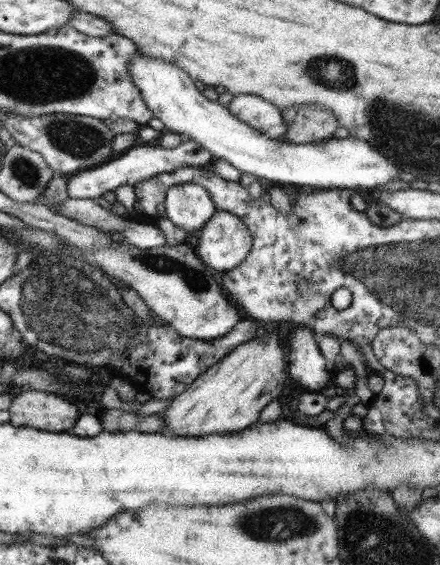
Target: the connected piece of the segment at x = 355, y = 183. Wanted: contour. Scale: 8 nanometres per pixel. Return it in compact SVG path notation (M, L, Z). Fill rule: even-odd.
M136 50L136 54L130 58L128 62L128 74L130 80L134 82L134 86L138 88L138 92L142 92L142 102L148 106L148 110L154 114L154 118L158 118L164 126L162 132L174 132L174 134L186 134L190 140L196 140L200 146L204 146L216 160L224 160L228 164L232 164L236 170L240 172L248 172L256 178L270 180L270 182L278 182L278 186L298 186L298 188L306 188L306 190L332 190L332 188L346 188L352 192L372 192L388 182L398 180L398 174L402 172L398 168L398 164L390 158L386 158L380 150L372 148L370 142L358 140L358 138L330 138L326 142L320 144L290 144L284 140L270 140L268 136L260 134L258 130L254 130L252 126L240 122L238 118L234 118L228 110L228 106L210 102L202 96L200 90L194 88L194 80L190 78L190 74L186 74L180 66L160 60L160 58L152 58L146 56L142 52Z

